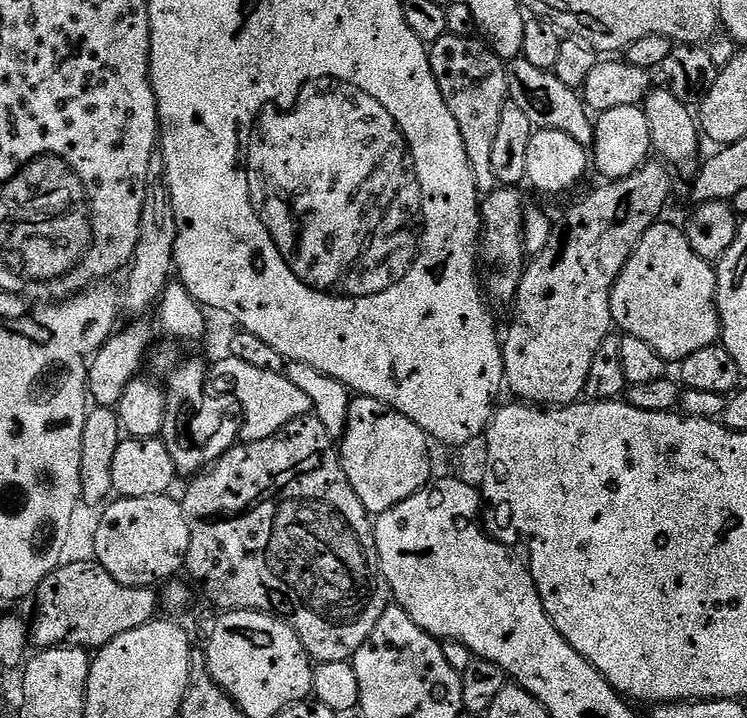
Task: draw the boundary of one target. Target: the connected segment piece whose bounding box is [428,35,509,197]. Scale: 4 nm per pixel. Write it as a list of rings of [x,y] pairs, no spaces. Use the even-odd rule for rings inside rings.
[[[447,35],[438,38],[428,48],[428,61],[430,70],[434,70],[438,90],[442,90],[442,98],[446,98],[450,114],[454,114],[458,130],[462,130],[462,146],[474,170],[476,189],[481,197],[488,196],[498,187],[494,178],[493,151],[502,106],[509,103],[506,82],[508,65],[484,41],[470,36]]]

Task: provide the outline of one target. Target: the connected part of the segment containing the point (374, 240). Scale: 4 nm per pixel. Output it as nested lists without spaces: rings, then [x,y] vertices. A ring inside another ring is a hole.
[[[334,77],[322,78],[321,80],[311,80],[306,87],[301,88],[294,97],[293,106],[289,112],[272,112],[276,110],[265,110],[260,113],[258,123],[254,128],[254,135],[251,137],[250,143],[246,148],[246,171],[248,174],[248,189],[250,190],[250,198],[252,205],[256,208],[256,214],[260,221],[268,228],[268,232],[274,238],[274,242],[278,246],[278,250],[282,254],[282,258],[290,266],[290,270],[294,270],[294,274],[300,279],[303,284],[309,284],[312,288],[317,288],[320,292],[335,294],[338,296],[373,296],[374,294],[382,294],[386,290],[390,290],[390,286],[394,286],[402,278],[406,278],[406,274],[410,270],[410,266],[416,260],[418,251],[418,213],[420,212],[420,187],[418,186],[418,178],[416,177],[416,168],[412,164],[412,154],[408,150],[408,143],[402,134],[402,130],[394,122],[394,118],[390,118],[390,110],[386,110],[386,106],[382,106],[382,102],[378,102],[378,98],[370,98],[370,94],[366,94],[366,90],[362,90],[353,84],[343,84],[341,80],[336,80]]]

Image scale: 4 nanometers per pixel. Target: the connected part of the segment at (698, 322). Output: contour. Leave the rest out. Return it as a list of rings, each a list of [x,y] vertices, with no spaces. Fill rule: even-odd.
[[[657,222],[638,242],[634,254],[612,287],[612,323],[624,336],[642,338],[665,362],[679,362],[697,350],[720,340],[720,315],[716,309],[716,270],[709,261],[694,254],[694,246],[683,231],[672,224]]]

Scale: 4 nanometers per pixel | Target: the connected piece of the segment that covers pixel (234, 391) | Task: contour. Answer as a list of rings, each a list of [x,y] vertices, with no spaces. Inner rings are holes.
[[[231,354],[225,355],[216,365],[208,368],[208,390],[217,398],[231,398],[244,411],[244,426],[240,429],[240,440],[246,444],[262,442],[278,434],[290,422],[312,412],[310,398],[298,390],[284,372],[258,370],[247,362],[238,362]]]

